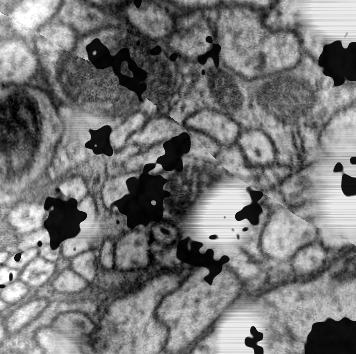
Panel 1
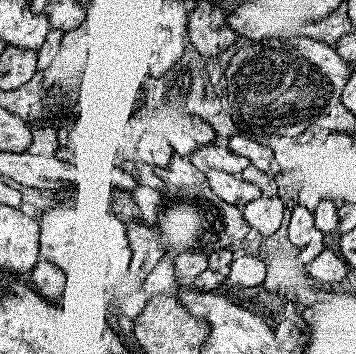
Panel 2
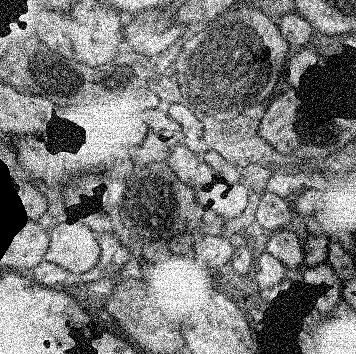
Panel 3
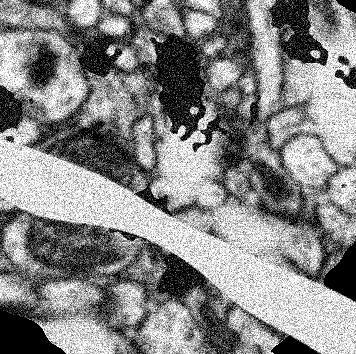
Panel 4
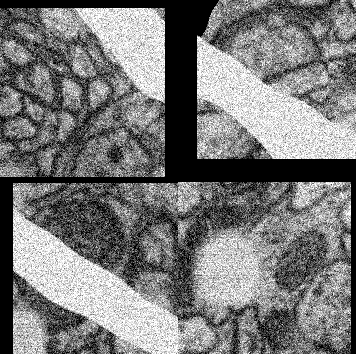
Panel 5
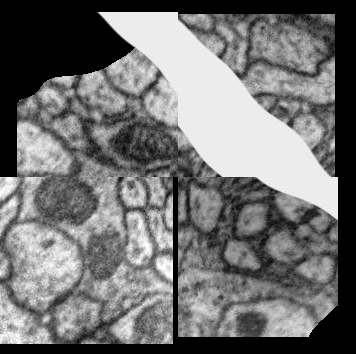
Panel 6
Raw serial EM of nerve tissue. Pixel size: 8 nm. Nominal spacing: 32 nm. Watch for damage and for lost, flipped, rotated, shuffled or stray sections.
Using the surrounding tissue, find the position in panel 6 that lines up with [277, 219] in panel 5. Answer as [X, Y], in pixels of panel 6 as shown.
[99, 171]

